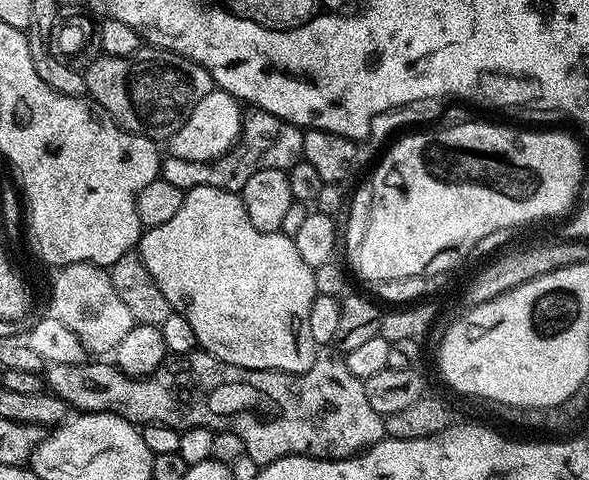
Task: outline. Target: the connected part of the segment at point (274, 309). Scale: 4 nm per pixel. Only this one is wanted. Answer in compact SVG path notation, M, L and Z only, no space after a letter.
M210 183L188 190L179 211L175 211L175 215L171 215L171 219L167 219L167 223L146 228L142 232L139 256L141 262L147 267L151 279L155 279L159 291L163 291L163 295L167 295L170 310L183 315L183 319L187 319L187 323L191 323L191 331L195 331L198 346L212 357L231 363L235 367L277 369L280 373L306 373L319 360L319 347L315 343L315 339L311 339L311 303L319 296L313 278L314 269L307 263L303 263L303 259L299 259L299 251L295 247L292 237L286 237L282 232L259 231L259 227L255 227L255 223L251 223L251 219L247 219L247 207L243 207L240 196L231 188L220 189L217 183Z

